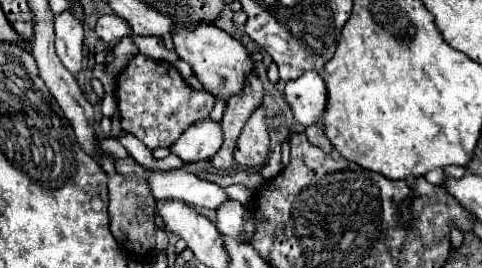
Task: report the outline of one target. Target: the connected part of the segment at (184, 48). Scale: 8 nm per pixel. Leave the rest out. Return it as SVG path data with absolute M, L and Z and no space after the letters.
M198 25L198 27L176 27L174 31L174 45L180 59L184 59L192 69L198 81L204 85L208 93L212 93L216 99L228 101L232 95L240 95L244 89L244 79L254 71L256 61L250 57L246 47L230 37L226 31L222 31L216 25Z

